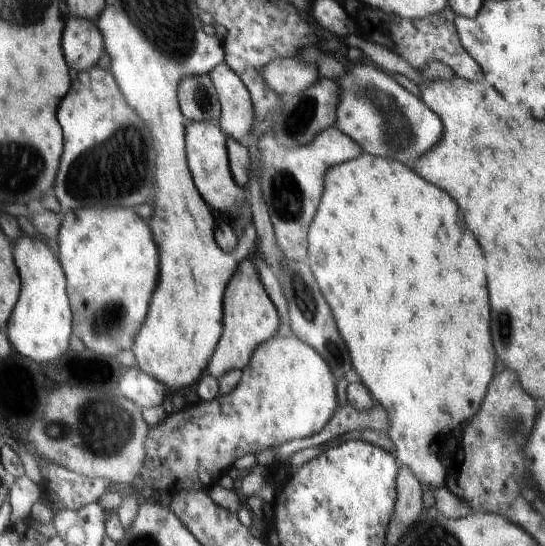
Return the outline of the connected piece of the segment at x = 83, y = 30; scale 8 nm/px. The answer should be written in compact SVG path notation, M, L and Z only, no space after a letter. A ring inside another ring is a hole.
M69 18L65 26L65 59L76 73L89 71L103 53L103 38L98 24L89 20Z

